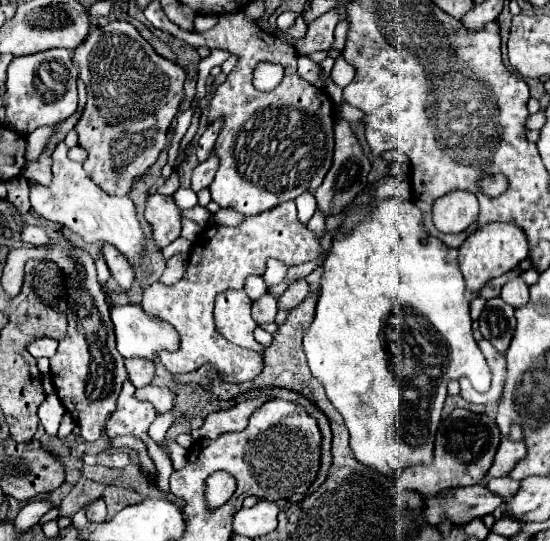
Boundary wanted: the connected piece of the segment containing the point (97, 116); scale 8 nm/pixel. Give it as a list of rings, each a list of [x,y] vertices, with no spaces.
[[[112,20],[106,26],[98,26],[94,32],[90,32],[84,44],[74,50],[74,64],[78,66],[80,78],[88,92],[84,116],[74,128],[78,132],[78,144],[88,150],[84,170],[88,172],[90,180],[108,194],[126,196],[132,180],[140,178],[158,160],[160,152],[168,144],[166,132],[184,98],[186,72],[176,62],[158,56],[154,48],[140,36],[140,32],[124,20]]]

